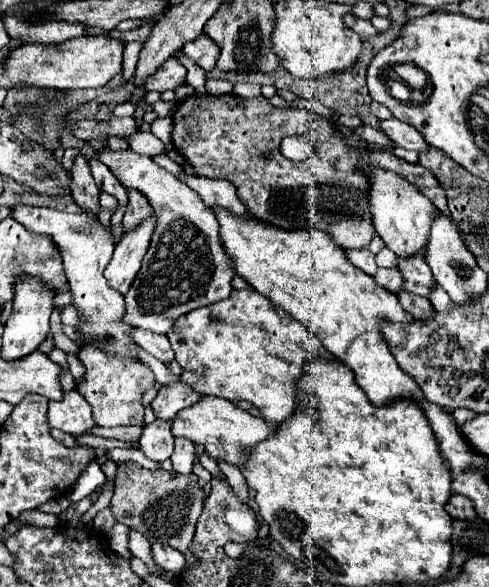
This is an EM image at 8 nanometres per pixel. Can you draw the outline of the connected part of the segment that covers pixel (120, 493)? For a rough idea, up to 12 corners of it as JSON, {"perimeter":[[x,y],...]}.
{"perimeter":[[120,461],[118,523],[188,547],[206,493],[194,473]]}

